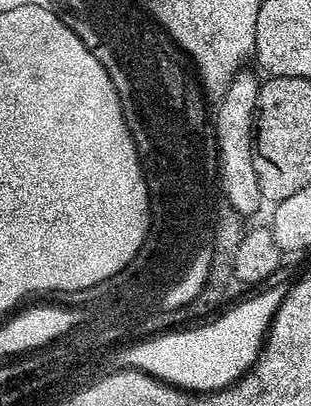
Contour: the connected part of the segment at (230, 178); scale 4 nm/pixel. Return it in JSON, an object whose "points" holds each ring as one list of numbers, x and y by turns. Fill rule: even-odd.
{"points":[[249,69,238,71,237,76,229,82,229,86,220,92,219,99,221,104,217,107,217,116,212,116,211,129,215,131,215,145,217,148,217,179,219,189,222,189,226,199,229,201,228,206,234,210,238,216,246,217,258,211,263,205,263,197,259,191,259,183,257,183,257,174,253,167,253,131,255,124,255,116,257,114,257,89,259,79,249,72]]}

